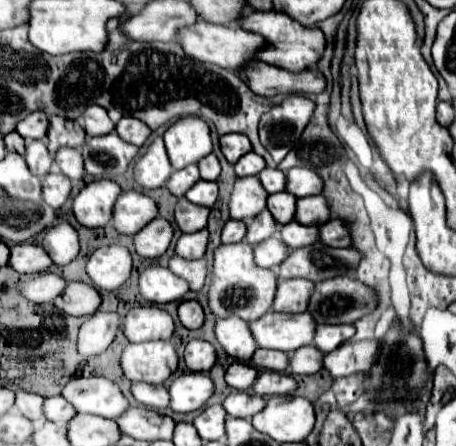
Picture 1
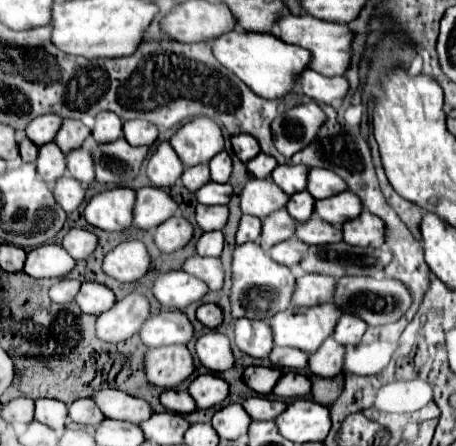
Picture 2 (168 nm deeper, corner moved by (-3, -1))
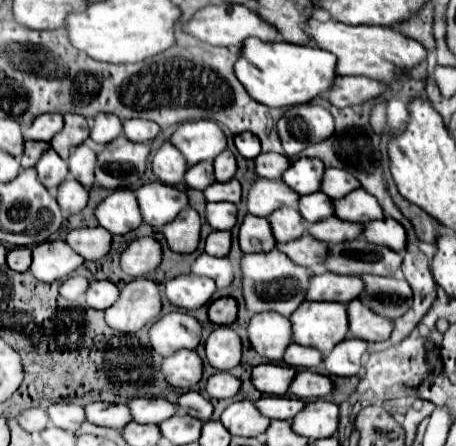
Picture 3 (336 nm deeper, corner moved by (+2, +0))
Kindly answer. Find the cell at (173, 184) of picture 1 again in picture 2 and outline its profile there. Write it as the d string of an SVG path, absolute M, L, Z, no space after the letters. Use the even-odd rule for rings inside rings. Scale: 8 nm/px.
M199 164L199 166L193 166L193 168L187 168L181 176L181 182L187 190L191 192L197 192L201 186L205 186L207 182L211 180L211 174L209 174L209 166L207 164Z

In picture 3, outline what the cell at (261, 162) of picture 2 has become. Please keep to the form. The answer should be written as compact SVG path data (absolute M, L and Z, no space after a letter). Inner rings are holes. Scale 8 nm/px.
M260 153L254 159L254 171L258 177L264 179L280 179L282 173L288 169L290 159L280 153Z

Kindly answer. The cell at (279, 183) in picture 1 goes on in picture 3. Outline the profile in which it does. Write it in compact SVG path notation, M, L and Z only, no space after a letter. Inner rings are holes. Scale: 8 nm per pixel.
M302 157L292 161L292 165L284 171L282 181L298 195L308 195L318 191L322 173L324 173L324 163L320 159Z

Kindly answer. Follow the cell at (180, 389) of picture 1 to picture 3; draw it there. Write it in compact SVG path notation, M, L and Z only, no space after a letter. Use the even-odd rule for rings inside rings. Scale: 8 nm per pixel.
M228 371L222 373L214 373L208 377L206 385L204 385L204 393L210 399L226 399L226 397L234 397L240 389L240 381L236 377L232 377Z

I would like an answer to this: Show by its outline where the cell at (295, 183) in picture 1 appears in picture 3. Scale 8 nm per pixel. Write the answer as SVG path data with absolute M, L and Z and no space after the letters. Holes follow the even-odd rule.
M326 169L324 177L322 177L320 191L326 193L330 199L340 199L340 197L348 195L350 191L354 191L358 187L360 187L360 181L354 179L348 171L344 171L344 169Z

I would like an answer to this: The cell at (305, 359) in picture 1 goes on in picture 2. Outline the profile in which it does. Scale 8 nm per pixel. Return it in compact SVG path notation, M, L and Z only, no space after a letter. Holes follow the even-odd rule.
M329 338L321 344L321 348L315 354L309 356L309 370L317 376L333 378L333 376L341 374L343 358L345 358L345 346L337 344L333 338Z

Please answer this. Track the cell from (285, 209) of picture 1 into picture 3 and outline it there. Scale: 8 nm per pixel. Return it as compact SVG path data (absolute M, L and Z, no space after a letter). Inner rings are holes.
M320 191L300 197L298 211L308 223L314 223L314 221L320 221L320 219L326 219L326 217L334 215L332 199L328 199L328 195L324 195Z

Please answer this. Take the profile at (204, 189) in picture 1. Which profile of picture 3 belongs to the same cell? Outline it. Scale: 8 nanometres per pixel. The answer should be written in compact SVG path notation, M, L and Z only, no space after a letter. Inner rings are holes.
M230 179L226 183L214 181L212 185L208 185L204 189L206 201L230 201L230 203L238 203L240 195L242 195L242 189L240 189L240 183L236 179Z

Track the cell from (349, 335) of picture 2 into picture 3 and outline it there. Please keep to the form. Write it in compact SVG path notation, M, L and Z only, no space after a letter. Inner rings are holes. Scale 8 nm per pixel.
M358 299L348 303L348 325L350 335L364 341L384 341L392 331L392 321L372 313Z

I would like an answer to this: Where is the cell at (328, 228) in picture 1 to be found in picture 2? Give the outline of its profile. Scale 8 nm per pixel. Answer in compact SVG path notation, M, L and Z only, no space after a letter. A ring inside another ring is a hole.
M367 210L359 218L343 224L345 242L353 246L361 246L361 248L365 246L381 248L385 244L385 232L387 232L385 222Z

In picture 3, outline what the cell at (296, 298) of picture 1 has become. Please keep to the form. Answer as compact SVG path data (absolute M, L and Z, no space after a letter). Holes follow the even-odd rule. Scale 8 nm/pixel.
M336 273L312 275L306 299L310 301L340 301L348 303L356 299L364 289L364 283L356 277L344 277Z

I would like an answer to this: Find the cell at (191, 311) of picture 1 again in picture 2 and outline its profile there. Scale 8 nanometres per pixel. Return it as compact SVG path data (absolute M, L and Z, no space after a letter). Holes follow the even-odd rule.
M201 304L197 310L197 318L207 328L217 328L223 322L223 310L217 304Z

